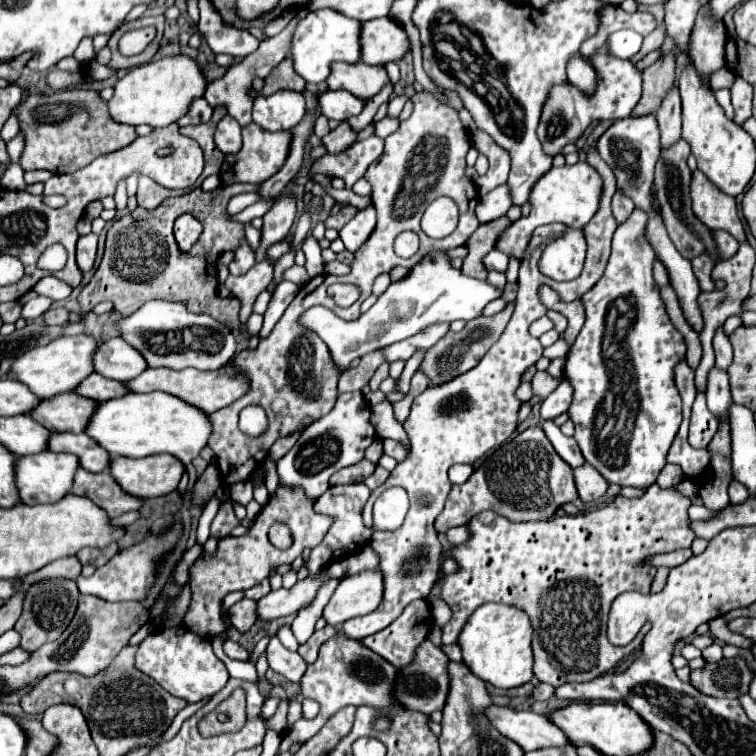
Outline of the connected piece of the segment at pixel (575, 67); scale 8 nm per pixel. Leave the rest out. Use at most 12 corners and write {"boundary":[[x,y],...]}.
{"boundary":[[573,57],[567,65],[569,81],[583,93],[593,93],[595,69]]}

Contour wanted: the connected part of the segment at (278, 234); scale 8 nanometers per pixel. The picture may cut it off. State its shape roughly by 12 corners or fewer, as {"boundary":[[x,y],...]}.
{"boundary":[[293,193],[281,195],[263,215],[257,261],[283,241],[297,215]]}

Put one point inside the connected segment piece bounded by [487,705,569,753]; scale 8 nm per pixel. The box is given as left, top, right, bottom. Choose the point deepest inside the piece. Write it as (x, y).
(530, 731)

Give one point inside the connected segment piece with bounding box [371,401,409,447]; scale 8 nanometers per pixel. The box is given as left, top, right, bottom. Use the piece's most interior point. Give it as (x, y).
(383, 418)

